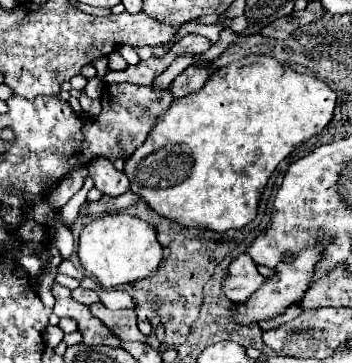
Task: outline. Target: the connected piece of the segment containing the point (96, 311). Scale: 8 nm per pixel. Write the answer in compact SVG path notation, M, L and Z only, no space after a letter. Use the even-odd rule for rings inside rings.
M102 303L90 305L90 313L98 317L114 335L122 337L122 341L144 341L144 335L136 327L136 313L134 309L110 311Z

